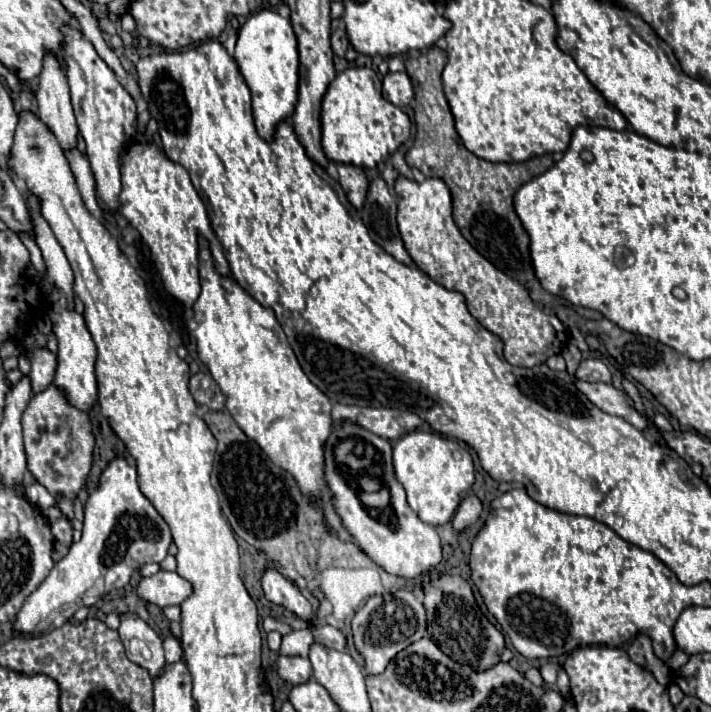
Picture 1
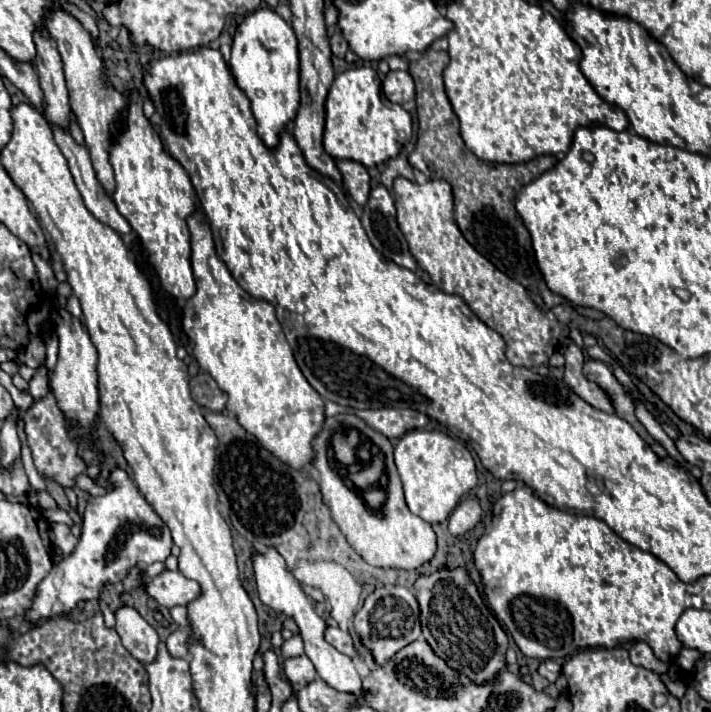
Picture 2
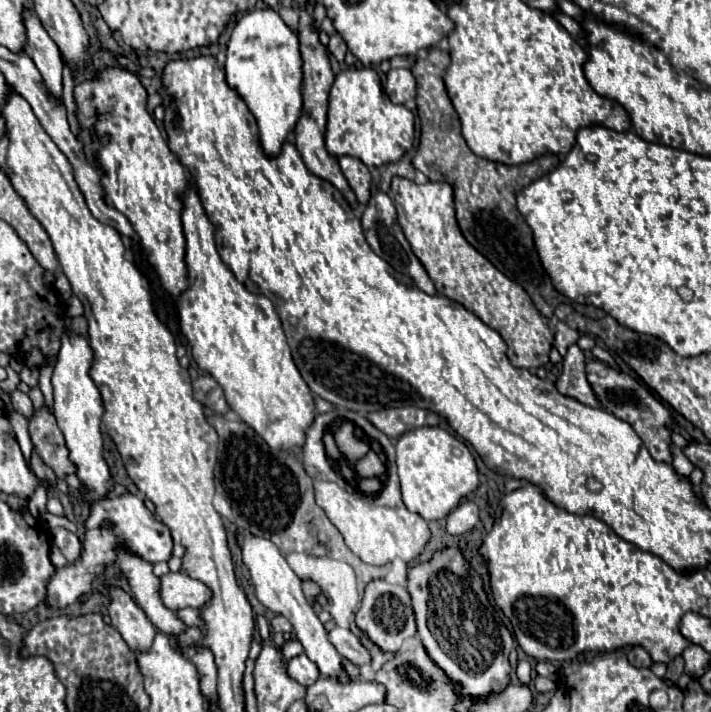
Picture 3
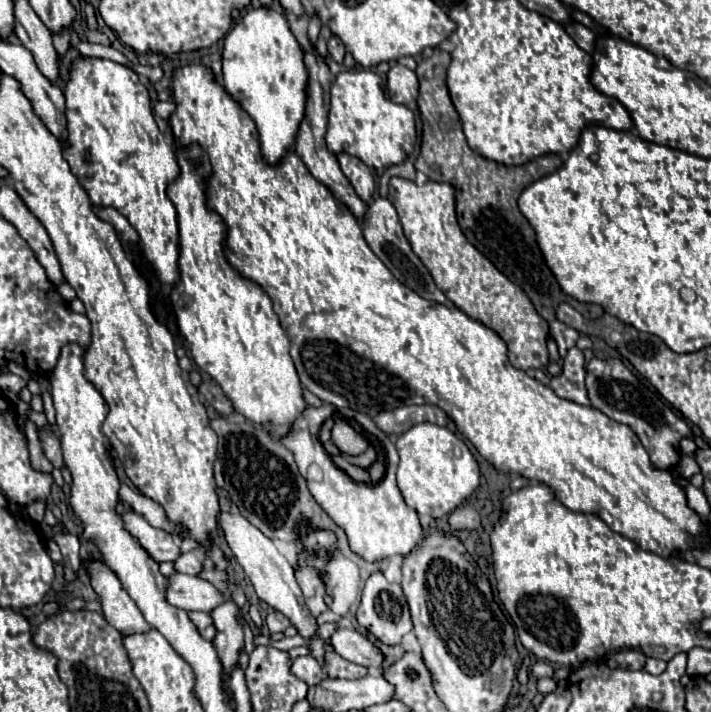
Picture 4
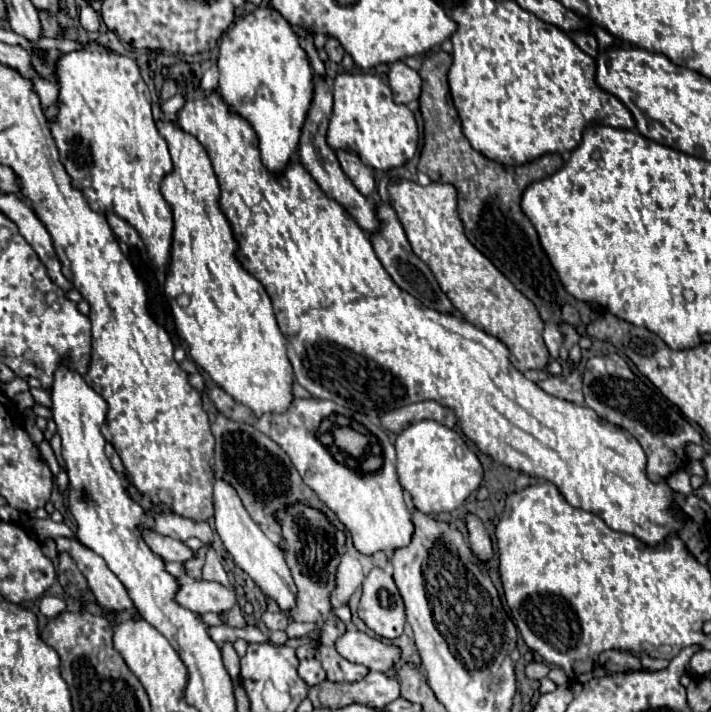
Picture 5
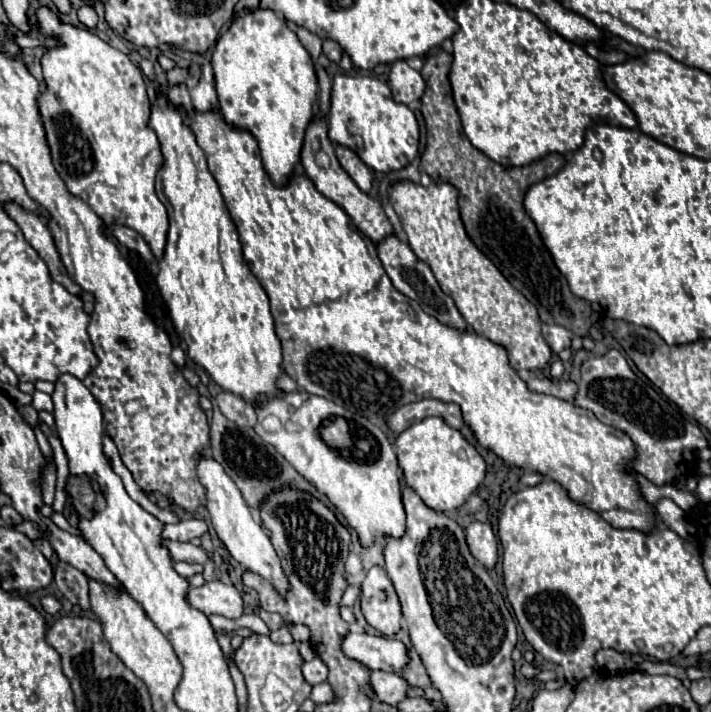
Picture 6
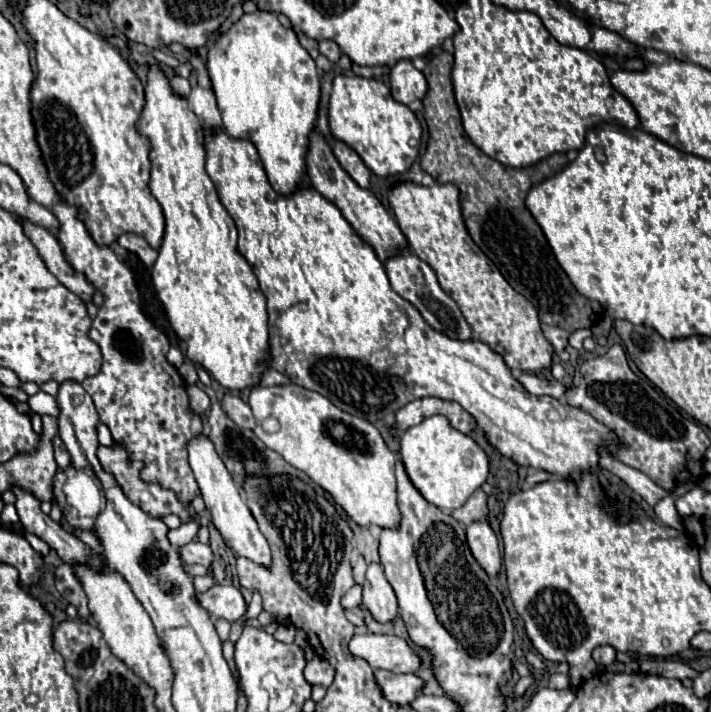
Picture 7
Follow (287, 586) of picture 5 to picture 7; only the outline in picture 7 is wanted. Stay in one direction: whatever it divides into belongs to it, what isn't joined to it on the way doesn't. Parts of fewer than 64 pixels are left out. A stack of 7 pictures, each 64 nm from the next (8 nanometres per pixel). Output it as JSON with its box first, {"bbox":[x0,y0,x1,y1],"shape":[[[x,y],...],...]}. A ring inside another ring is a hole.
{"bbox":[188,434,270,566],"shape":[[[196,434],[188,442],[188,462],[196,476],[196,482],[200,486],[200,494],[206,502],[206,508],[212,512],[212,524],[222,534],[224,540],[230,542],[232,552],[236,556],[248,556],[250,560],[256,560],[258,564],[268,566],[270,564],[270,548],[264,540],[262,532],[256,528],[256,520],[252,520],[252,514],[248,512],[248,506],[244,504],[244,498],[240,496],[240,490],[236,488],[230,472],[226,470],[224,462],[216,454],[214,444],[206,434]]]}

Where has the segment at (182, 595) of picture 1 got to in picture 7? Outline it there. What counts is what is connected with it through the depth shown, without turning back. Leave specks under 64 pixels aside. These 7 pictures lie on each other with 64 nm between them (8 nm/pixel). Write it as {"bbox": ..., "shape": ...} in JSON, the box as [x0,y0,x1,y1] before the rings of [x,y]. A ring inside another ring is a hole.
{"bbox":[198,586,246,622],"shape":[[[212,586],[206,594],[198,594],[198,600],[214,618],[234,622],[246,612],[246,602],[234,586]]]}

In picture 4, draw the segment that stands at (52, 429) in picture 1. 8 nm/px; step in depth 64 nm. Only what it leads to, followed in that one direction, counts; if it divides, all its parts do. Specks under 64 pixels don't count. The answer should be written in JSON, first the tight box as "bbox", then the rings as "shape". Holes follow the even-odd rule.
{"bbox":[40,428,64,468],"shape":[[[46,428],[40,430],[40,442],[42,442],[42,448],[44,448],[44,454],[48,456],[48,460],[56,466],[56,468],[62,468],[64,466],[64,460],[62,460],[62,450],[60,450],[60,438],[58,434],[52,434]]]}

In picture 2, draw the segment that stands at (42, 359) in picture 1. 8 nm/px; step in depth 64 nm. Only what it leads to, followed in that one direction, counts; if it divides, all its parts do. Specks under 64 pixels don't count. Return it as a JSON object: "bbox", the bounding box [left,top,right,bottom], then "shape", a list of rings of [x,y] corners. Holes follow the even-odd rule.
{"bbox":[30,368,48,400],"shape":[[[38,368],[36,370],[36,374],[34,374],[34,378],[30,380],[30,396],[34,398],[34,400],[40,400],[40,398],[44,398],[46,394],[48,394],[48,376],[46,376],[46,368]]]}

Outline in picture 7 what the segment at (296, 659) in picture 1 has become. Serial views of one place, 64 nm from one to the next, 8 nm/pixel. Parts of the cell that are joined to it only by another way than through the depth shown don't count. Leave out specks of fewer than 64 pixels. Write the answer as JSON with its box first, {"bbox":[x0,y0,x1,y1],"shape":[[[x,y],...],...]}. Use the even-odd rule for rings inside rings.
{"bbox":[304,656,334,688],"shape":[[[314,656],[308,664],[306,664],[306,670],[304,670],[304,676],[306,676],[306,680],[314,686],[314,684],[318,684],[318,686],[324,686],[324,688],[328,688],[330,684],[332,684],[332,680],[334,680],[334,668],[330,666],[330,662],[326,660],[326,658],[320,658],[320,656]]]}

